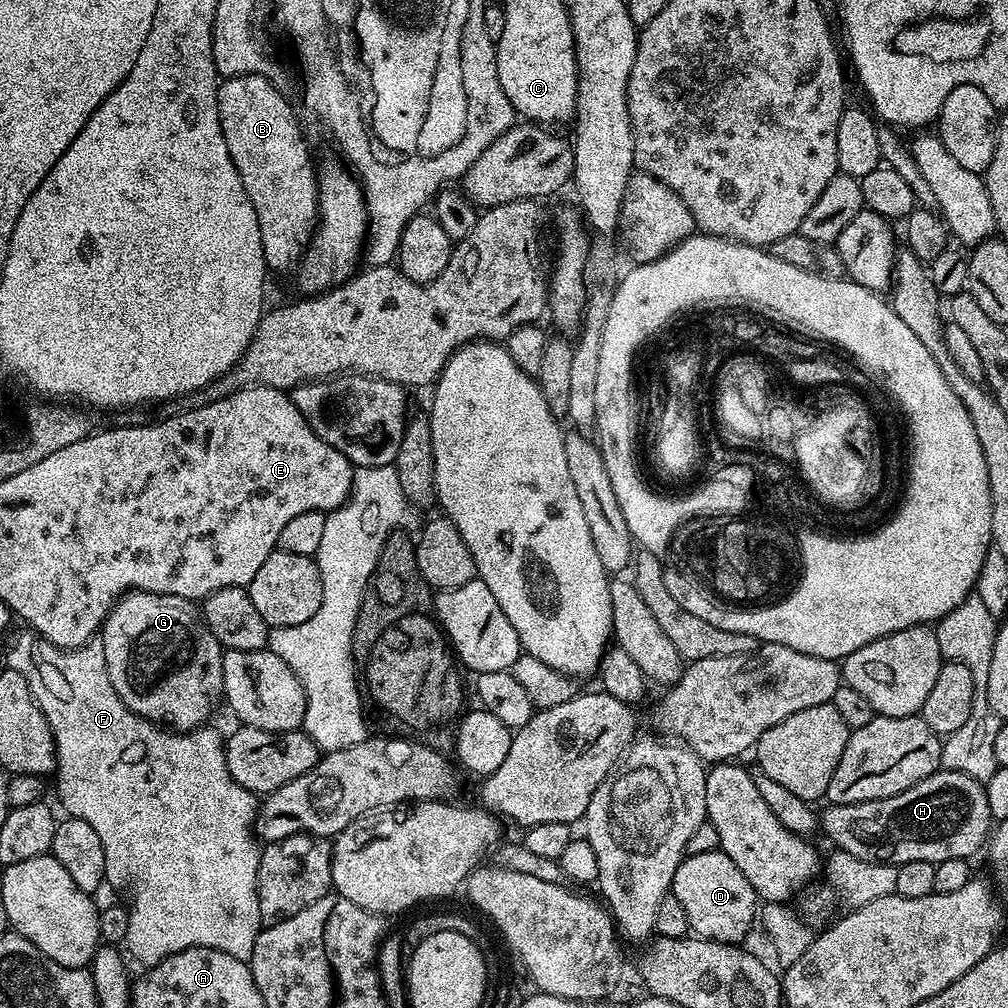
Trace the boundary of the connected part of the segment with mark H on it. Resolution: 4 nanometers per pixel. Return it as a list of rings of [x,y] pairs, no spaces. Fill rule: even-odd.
[[[938,770],[934,774],[930,774],[926,778],[922,778],[922,782],[914,782],[914,786],[910,786],[910,790],[902,790],[902,794],[894,794],[890,798],[882,798],[881,800],[871,800],[870,802],[858,802],[857,804],[828,804],[825,807],[825,812],[822,811],[819,813],[818,816],[818,824],[819,827],[822,829],[824,828],[824,832],[826,835],[829,836],[830,839],[836,843],[835,847],[839,849],[841,852],[849,852],[850,854],[854,854],[854,858],[858,858],[859,860],[865,860],[866,862],[870,862],[871,864],[890,864],[893,866],[899,866],[905,864],[906,862],[930,862],[931,864],[941,864],[942,862],[946,862],[950,858],[962,858],[963,860],[968,860],[972,858],[972,855],[975,854],[976,851],[983,849],[985,847],[986,841],[989,839],[990,836],[990,829],[993,827],[994,821],[992,819],[992,815],[990,814],[990,806],[986,806],[986,790],[984,789],[983,783],[979,780],[975,780],[974,778],[970,778],[966,774],[962,774],[961,772],[949,772],[947,770]]]

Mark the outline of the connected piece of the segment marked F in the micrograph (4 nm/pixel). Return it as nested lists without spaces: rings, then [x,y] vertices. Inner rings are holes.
[[[31,631],[24,633],[16,640],[16,645],[8,652],[7,667],[18,670],[22,678],[30,686],[42,714],[52,731],[52,737],[56,739],[56,792],[60,795],[60,804],[65,808],[67,815],[73,820],[85,820],[94,826],[98,839],[102,842],[102,854],[106,854],[106,870],[104,879],[116,888],[128,888],[132,895],[132,909],[126,912],[128,917],[128,929],[123,938],[123,943],[128,944],[127,955],[137,960],[143,966],[160,964],[167,958],[178,954],[187,948],[213,948],[222,950],[222,954],[230,954],[230,958],[238,958],[245,962],[251,961],[254,954],[254,942],[258,938],[262,927],[258,914],[258,866],[260,865],[261,845],[254,835],[254,825],[258,811],[257,793],[246,790],[238,782],[232,780],[230,770],[226,766],[226,754],[224,753],[225,737],[219,736],[212,726],[193,728],[191,732],[177,732],[163,726],[157,726],[134,714],[118,698],[118,690],[110,682],[110,674],[106,670],[106,658],[104,646],[99,639],[93,638],[80,648],[59,648],[48,640],[42,640]]]

